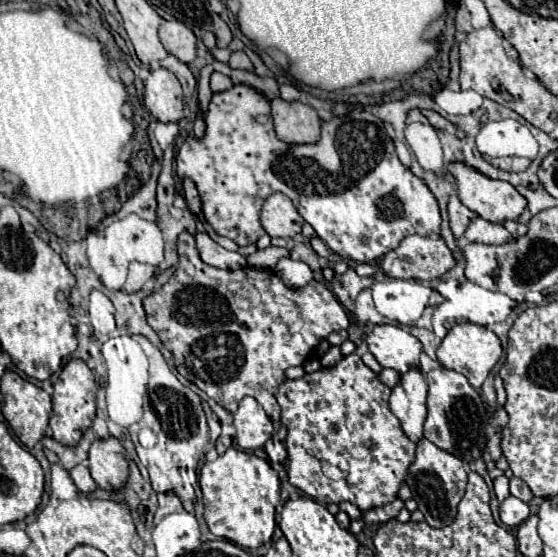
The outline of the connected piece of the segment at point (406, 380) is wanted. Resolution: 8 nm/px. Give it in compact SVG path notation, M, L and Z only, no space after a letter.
M409 370L401 376L401 384L391 390L389 406L391 412L401 422L405 436L411 442L419 442L423 438L423 422L427 416L427 384L419 370Z

